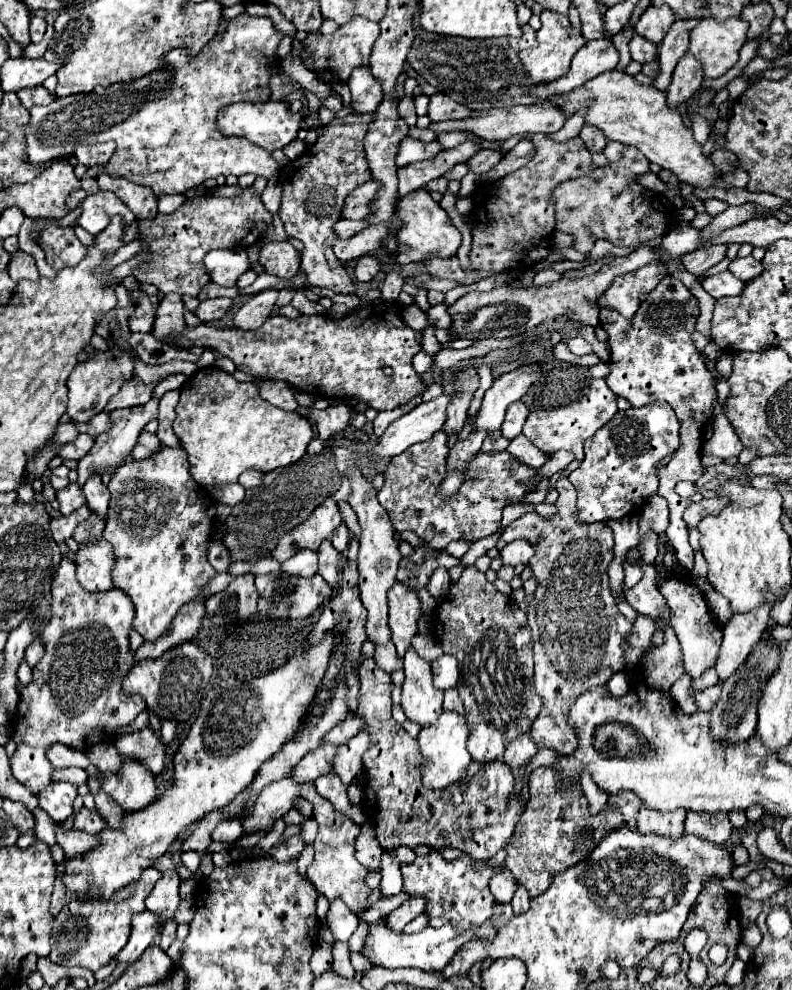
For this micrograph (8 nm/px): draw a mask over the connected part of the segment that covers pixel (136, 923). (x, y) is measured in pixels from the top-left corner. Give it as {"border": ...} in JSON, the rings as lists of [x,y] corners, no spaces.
{"border":[[[143,910],[139,914],[133,916],[131,920],[131,936],[127,946],[117,954],[117,962],[125,962],[125,964],[133,964],[135,960],[139,960],[139,956],[145,952],[145,948],[149,948],[155,942],[155,936],[159,934],[159,916],[157,914],[149,914],[149,910]]]}

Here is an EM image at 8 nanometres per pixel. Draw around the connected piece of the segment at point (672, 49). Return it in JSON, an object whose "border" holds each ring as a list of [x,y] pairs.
{"border":[[[675,20],[669,32],[665,34],[661,46],[659,46],[659,64],[661,74],[655,78],[655,88],[667,90],[671,82],[671,74],[679,62],[679,58],[689,48],[689,32],[699,24],[699,20]]]}

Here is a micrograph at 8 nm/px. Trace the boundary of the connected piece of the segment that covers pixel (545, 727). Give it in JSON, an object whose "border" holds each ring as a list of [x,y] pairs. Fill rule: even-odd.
{"border":[[[561,476],[557,480],[557,506],[559,512],[551,522],[545,522],[539,514],[531,512],[521,516],[519,520],[511,522],[507,528],[503,528],[501,538],[511,540],[515,538],[527,540],[531,546],[535,542],[535,556],[529,560],[529,568],[533,572],[533,578],[537,580],[537,590],[533,600],[527,606],[529,616],[529,628],[533,632],[535,640],[535,690],[543,700],[543,708],[537,716],[537,720],[531,726],[531,738],[537,744],[537,748],[549,748],[555,750],[559,756],[569,756],[577,746],[577,736],[573,734],[573,728],[567,724],[567,712],[569,706],[587,690],[593,686],[603,686],[609,682],[609,678],[615,672],[621,672],[625,668],[623,652],[625,652],[625,638],[631,632],[633,624],[619,612],[615,606],[615,600],[609,590],[609,576],[607,566],[613,560],[613,532],[603,522],[577,522],[577,500],[573,484]]]}

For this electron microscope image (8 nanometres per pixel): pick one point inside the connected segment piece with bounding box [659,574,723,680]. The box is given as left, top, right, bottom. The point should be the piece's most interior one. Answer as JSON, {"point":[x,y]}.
{"point":[700,637]}

